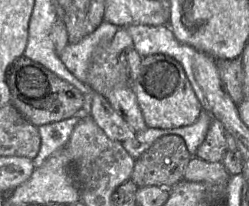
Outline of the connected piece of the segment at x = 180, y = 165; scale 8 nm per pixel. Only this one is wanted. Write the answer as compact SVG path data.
M163 136L135 161L131 179L138 188L157 186L171 190L184 180L192 157L180 136Z

